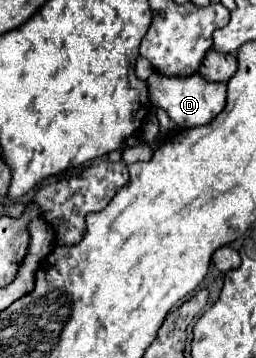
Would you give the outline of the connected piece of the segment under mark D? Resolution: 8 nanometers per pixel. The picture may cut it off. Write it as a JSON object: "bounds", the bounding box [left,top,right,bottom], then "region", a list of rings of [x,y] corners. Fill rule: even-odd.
{"bounds":[147,74,227,128],"region":[[[151,74],[147,78],[147,86],[149,86],[151,104],[163,108],[169,114],[169,118],[181,128],[209,124],[225,108],[225,100],[227,100],[225,82],[207,82],[199,74],[191,74],[185,78],[169,78],[161,74]]]}

